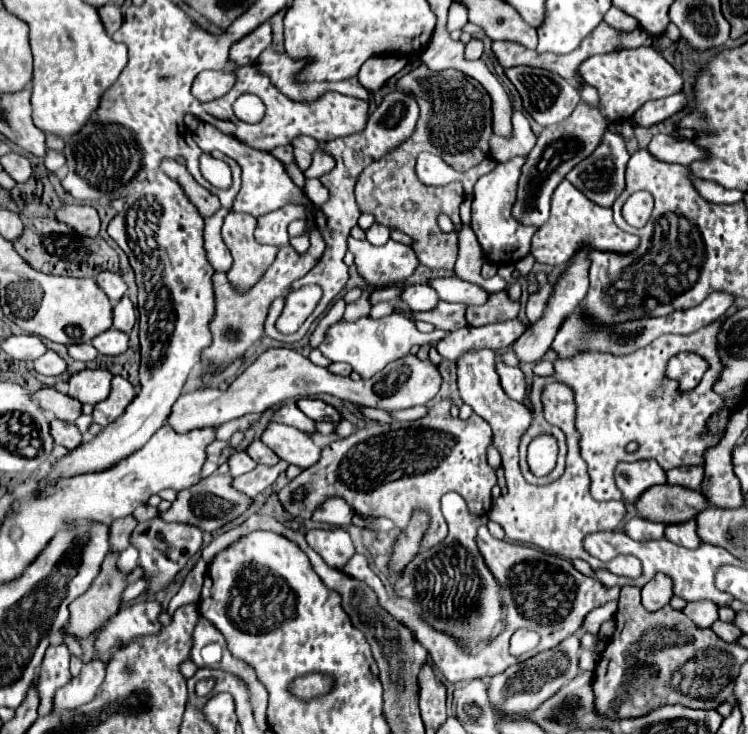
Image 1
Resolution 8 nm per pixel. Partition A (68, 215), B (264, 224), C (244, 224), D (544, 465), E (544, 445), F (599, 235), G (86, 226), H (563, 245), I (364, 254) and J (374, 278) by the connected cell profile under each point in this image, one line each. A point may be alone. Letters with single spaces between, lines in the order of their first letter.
A G
B
C
D E
F H
I J

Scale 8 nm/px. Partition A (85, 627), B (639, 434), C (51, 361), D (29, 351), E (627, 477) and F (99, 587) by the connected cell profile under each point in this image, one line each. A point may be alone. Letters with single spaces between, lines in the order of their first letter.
A F
B
C
D
E

